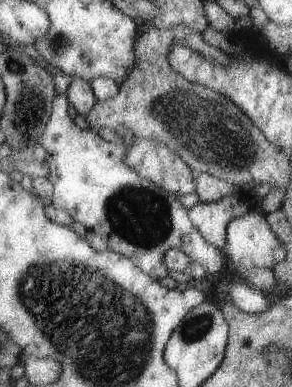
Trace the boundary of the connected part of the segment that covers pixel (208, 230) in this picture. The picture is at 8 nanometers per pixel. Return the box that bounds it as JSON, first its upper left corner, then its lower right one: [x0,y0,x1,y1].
[188,191,253,251]

